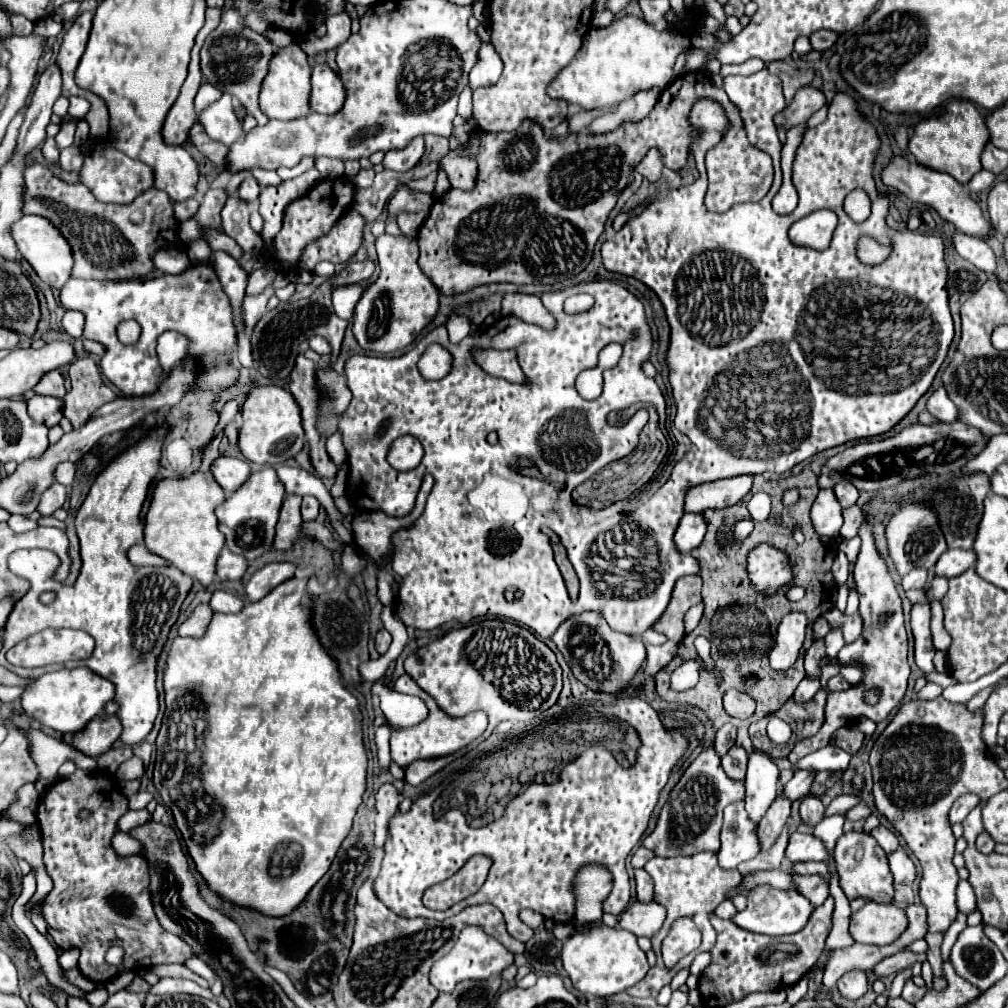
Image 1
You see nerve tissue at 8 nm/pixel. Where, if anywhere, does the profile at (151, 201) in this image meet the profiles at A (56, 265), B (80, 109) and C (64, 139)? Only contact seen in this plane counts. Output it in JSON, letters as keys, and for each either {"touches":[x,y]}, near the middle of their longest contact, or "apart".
{"A":{"touches":[61,233]},"B":"apart","C":"apart"}

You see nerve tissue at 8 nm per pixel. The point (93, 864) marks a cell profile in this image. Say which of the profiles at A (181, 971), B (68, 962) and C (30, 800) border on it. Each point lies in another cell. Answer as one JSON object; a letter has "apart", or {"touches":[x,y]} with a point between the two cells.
{"A":{"touches":[164,963]},"B":{"touches":[78,954]},"C":{"touches":[36,808]}}

